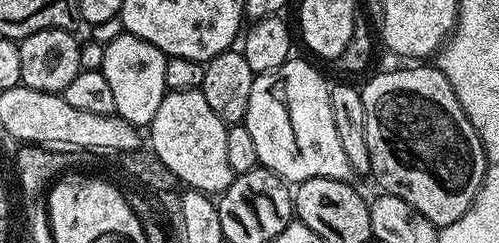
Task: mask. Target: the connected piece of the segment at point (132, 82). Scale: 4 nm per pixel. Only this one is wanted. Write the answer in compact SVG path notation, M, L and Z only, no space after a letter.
M123 34L105 45L99 70L111 85L116 115L122 116L127 123L138 126L147 126L153 121L155 110L159 110L159 102L163 102L167 91L163 80L163 73L167 70L166 59L165 53L138 36Z

